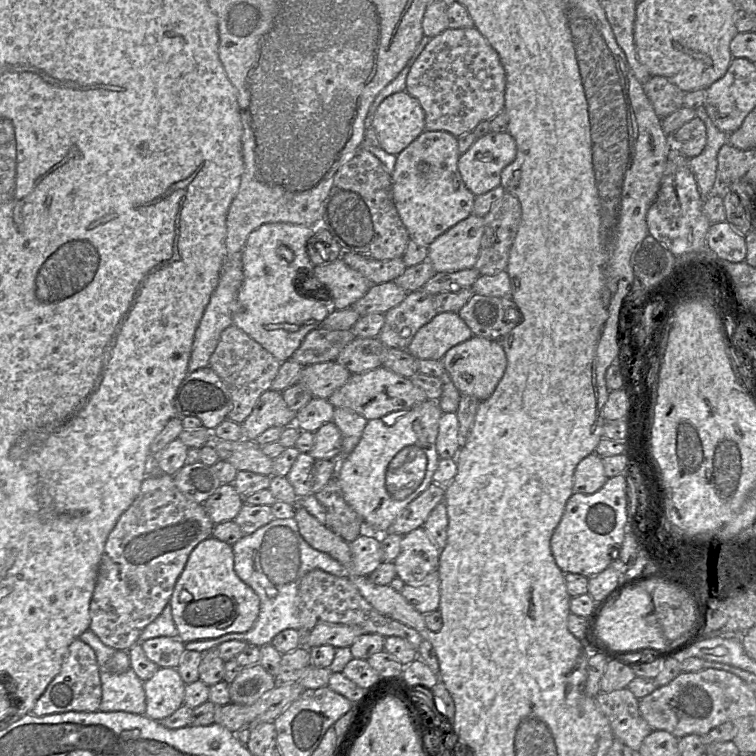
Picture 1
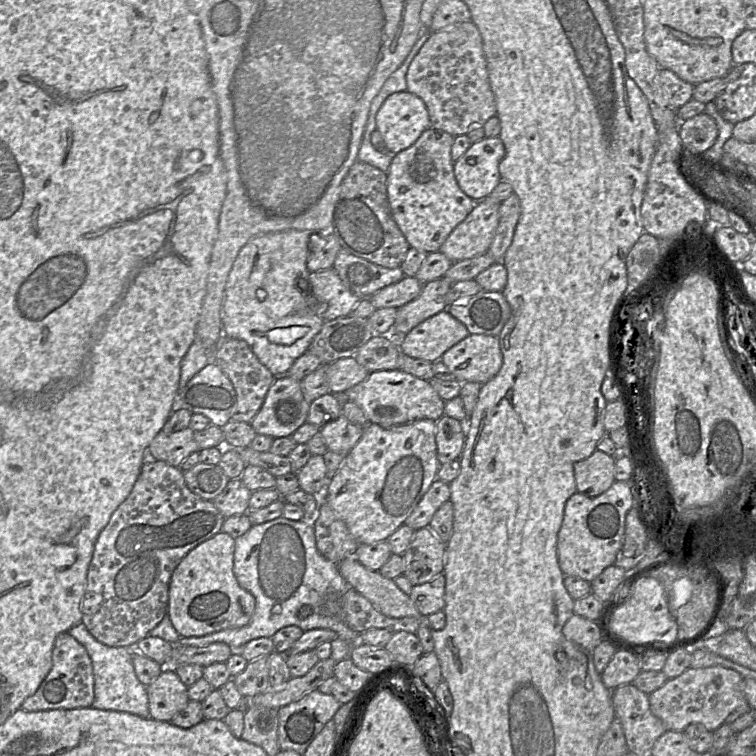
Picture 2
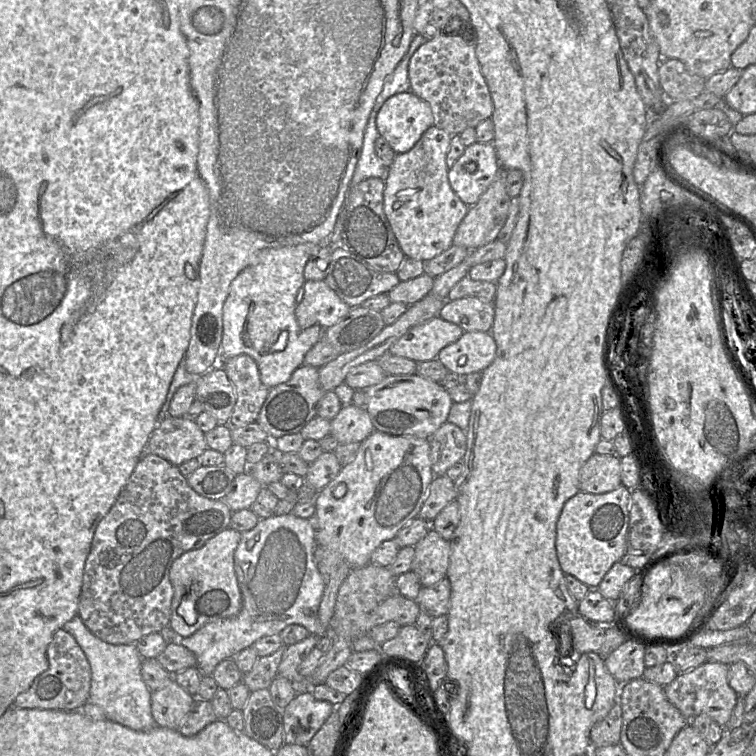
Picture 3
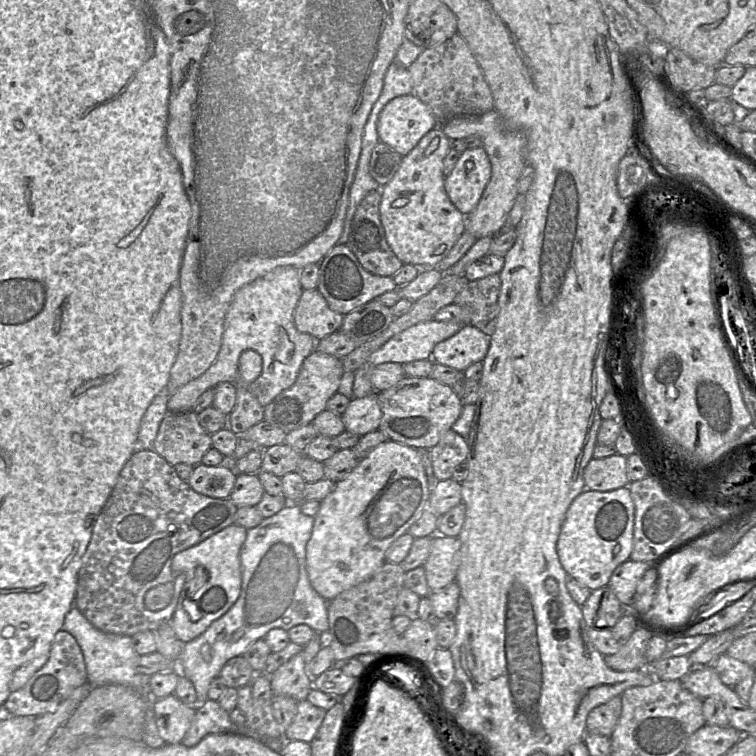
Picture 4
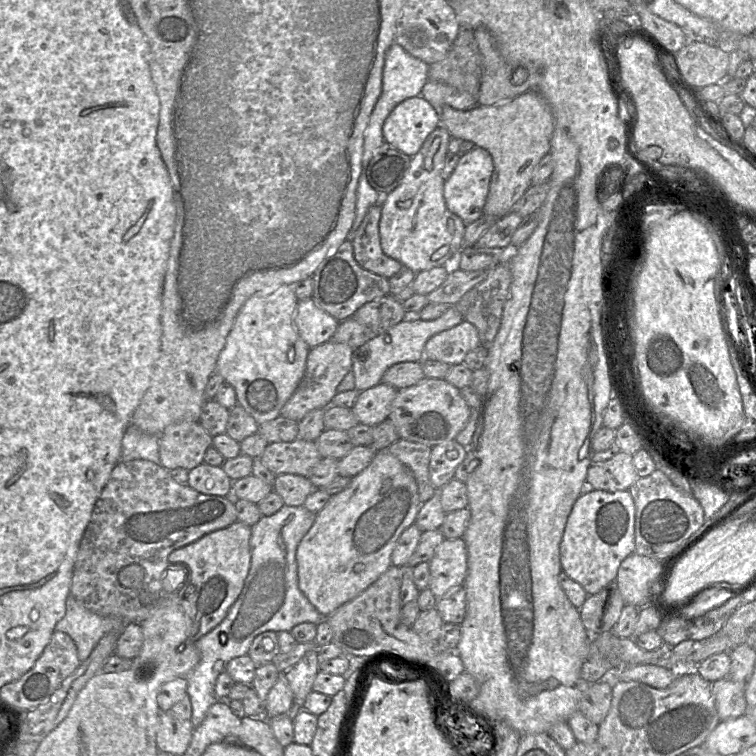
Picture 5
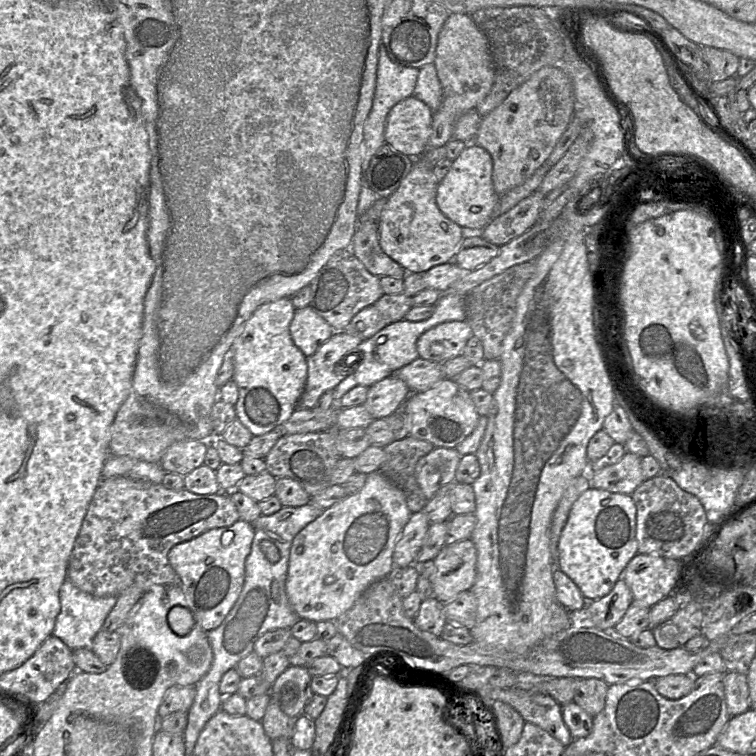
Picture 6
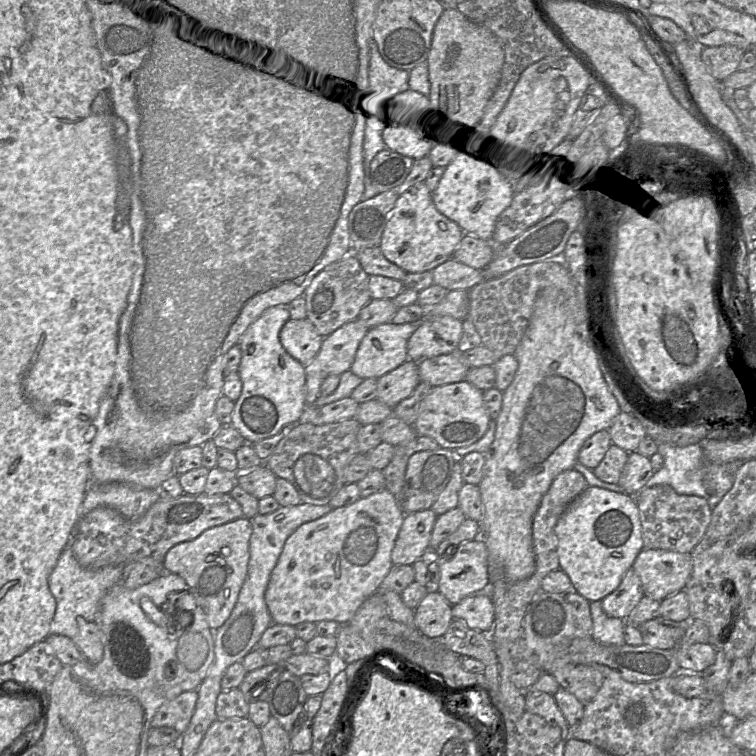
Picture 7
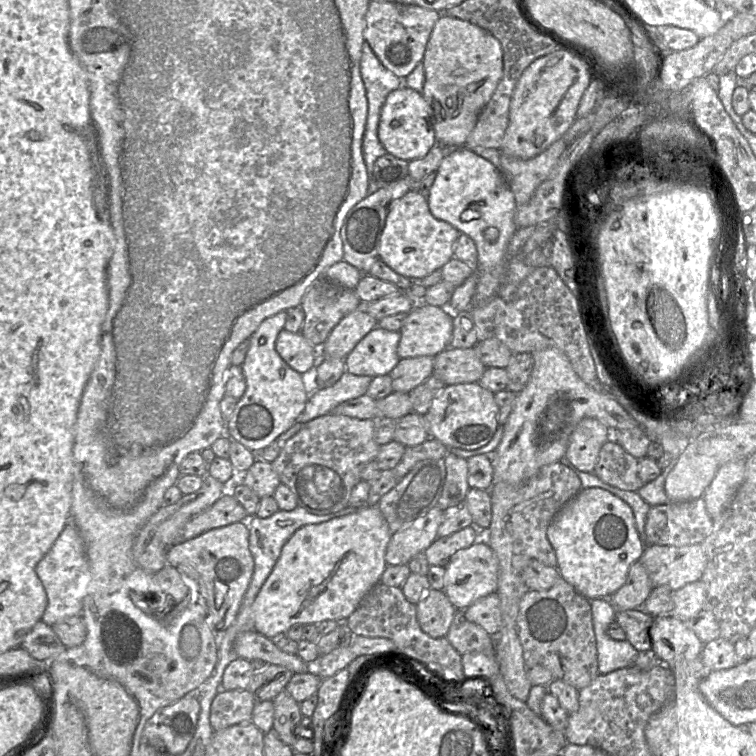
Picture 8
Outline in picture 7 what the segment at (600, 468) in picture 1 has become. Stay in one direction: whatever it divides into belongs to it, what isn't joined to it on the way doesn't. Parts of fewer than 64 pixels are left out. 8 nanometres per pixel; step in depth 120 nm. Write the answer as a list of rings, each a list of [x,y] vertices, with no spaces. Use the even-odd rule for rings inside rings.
[[[636,451],[628,453],[628,459],[618,484],[624,489],[623,493],[637,495],[653,476],[654,472],[649,458]]]

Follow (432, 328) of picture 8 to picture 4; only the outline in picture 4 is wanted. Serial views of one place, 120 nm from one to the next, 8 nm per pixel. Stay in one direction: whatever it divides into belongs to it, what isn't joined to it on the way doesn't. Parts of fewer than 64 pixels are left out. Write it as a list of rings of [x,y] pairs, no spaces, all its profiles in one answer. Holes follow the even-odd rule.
[[[466,324],[453,336],[437,343],[432,351],[435,363],[464,371],[471,364],[483,361],[489,349],[490,336]]]

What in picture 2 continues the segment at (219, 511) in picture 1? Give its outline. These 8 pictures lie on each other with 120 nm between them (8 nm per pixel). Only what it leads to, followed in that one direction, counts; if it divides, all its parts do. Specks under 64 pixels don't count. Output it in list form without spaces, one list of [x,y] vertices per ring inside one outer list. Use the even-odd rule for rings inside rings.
[[[240,478],[231,479],[212,502],[220,513],[228,518],[248,512],[251,494],[252,491],[243,484]]]

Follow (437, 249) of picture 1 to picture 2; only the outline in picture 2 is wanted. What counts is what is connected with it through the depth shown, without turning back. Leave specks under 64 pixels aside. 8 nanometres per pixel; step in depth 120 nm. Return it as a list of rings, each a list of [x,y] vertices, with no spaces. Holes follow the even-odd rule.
[[[489,196],[476,201],[472,211],[452,230],[438,251],[452,262],[486,253],[499,223],[500,204]]]

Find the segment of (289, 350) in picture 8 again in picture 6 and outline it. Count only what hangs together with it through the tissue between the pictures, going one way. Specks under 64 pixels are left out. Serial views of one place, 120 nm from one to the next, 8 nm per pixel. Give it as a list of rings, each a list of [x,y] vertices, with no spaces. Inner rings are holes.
[[[310,305],[295,310],[289,330],[294,344],[306,357],[313,355],[335,332]]]

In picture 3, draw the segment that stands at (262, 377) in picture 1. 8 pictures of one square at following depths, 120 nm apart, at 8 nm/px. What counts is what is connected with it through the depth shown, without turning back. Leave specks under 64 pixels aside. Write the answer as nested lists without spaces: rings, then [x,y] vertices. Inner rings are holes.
[[[241,354],[220,360],[217,365],[223,367],[236,393],[228,425],[233,428],[255,422],[270,390],[261,382],[257,363],[249,355]]]

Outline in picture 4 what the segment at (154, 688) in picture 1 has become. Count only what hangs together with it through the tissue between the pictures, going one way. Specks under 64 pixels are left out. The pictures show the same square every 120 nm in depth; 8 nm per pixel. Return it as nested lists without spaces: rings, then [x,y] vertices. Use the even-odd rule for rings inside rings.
[[[172,694],[153,700],[153,711],[161,738],[166,744],[179,744],[192,724],[196,707],[184,704]]]

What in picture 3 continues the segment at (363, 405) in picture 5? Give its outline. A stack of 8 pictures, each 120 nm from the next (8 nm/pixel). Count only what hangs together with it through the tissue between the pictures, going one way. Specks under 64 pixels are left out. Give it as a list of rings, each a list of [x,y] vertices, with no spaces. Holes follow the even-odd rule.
[[[353,404],[344,405],[330,423],[330,435],[339,444],[361,443],[375,430],[367,410]]]

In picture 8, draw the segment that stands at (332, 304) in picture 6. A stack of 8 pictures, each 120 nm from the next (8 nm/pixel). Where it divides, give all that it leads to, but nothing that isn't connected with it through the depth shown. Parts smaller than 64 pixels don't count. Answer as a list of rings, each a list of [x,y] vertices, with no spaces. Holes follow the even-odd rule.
[[[321,276],[309,286],[302,299],[304,323],[301,334],[320,348],[339,321],[362,305],[355,289],[345,288]]]

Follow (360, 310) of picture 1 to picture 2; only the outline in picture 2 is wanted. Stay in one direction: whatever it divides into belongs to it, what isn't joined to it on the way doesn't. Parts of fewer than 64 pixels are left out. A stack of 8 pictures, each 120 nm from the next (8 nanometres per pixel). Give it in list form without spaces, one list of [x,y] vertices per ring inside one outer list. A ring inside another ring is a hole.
[[[404,276],[400,281],[378,290],[369,299],[376,309],[399,308],[415,299],[422,287],[423,284],[415,276]]]

